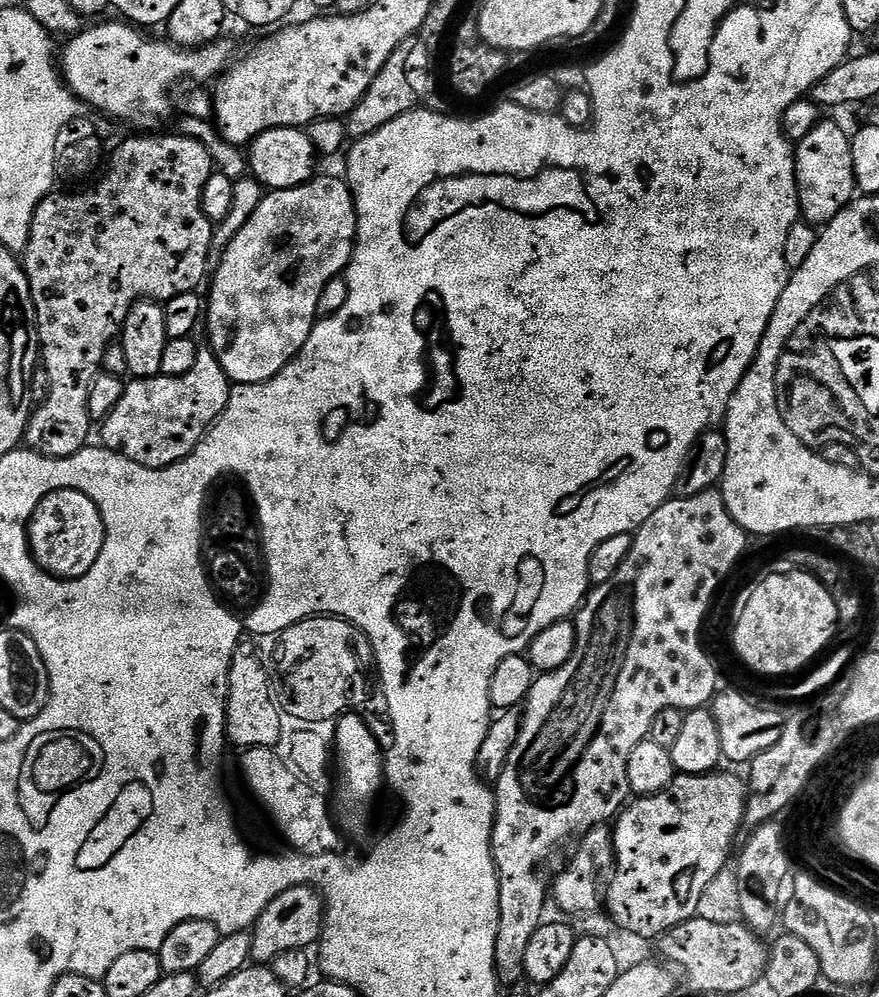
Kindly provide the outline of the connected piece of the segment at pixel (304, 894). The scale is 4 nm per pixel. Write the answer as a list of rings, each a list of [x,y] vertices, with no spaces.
[[[298,886],[278,894],[263,914],[257,918],[252,933],[252,960],[257,965],[271,965],[278,954],[299,948],[311,949],[324,928],[324,898],[314,888]]]

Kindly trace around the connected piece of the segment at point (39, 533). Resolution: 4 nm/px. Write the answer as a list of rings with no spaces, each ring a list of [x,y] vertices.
[[[71,485],[61,488],[49,488],[48,493],[41,493],[41,497],[36,498],[36,503],[28,509],[24,516],[25,542],[23,543],[23,553],[34,562],[42,571],[50,576],[61,580],[77,580],[82,578],[98,562],[98,554],[102,554],[102,546],[106,542],[106,522],[102,522],[102,514],[98,510],[98,505],[94,498],[88,494],[82,494],[82,490],[72,488]]]

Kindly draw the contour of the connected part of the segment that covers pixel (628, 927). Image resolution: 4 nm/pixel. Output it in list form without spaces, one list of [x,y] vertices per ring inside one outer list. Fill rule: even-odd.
[[[723,770],[707,772],[705,776],[680,774],[669,788],[658,794],[633,799],[616,817],[612,833],[614,871],[606,884],[606,912],[615,927],[620,932],[652,940],[693,919],[703,891],[721,871],[729,867],[728,855],[744,824],[746,804],[745,781]]]

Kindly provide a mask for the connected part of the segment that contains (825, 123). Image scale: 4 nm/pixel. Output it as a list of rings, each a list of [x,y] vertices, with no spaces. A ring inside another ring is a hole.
[[[824,118],[795,145],[794,151],[800,215],[813,226],[829,224],[845,206],[852,203],[858,192],[851,135],[847,131],[844,133],[842,125]]]

